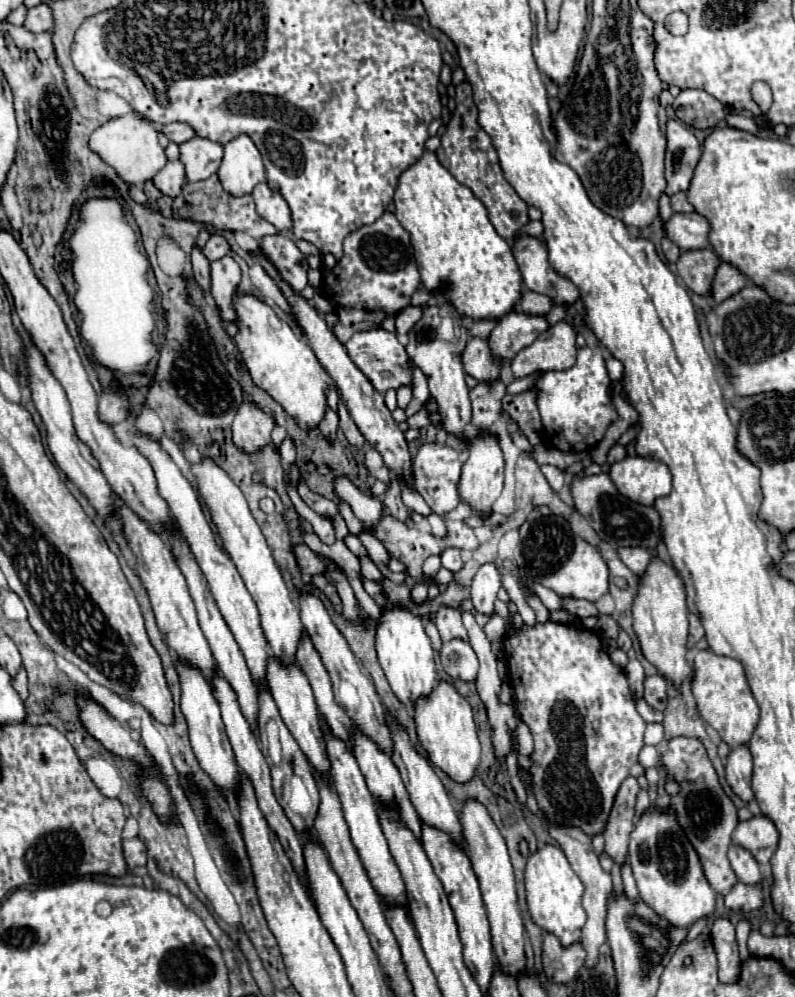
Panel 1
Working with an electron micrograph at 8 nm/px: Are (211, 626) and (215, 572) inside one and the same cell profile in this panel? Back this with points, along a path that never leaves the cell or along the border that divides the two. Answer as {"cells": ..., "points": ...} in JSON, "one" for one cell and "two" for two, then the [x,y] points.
{"cells":"two","points":[[174,520],[190,545],[200,570],[202,570],[203,575],[206,577],[212,596],[246,659],[253,683],[255,683]]}

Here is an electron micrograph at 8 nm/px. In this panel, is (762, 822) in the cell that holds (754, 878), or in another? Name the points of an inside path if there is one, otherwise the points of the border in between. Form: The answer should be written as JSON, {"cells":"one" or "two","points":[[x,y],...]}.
{"cells":"two","points":[[732,843],[746,848],[759,862],[761,867]]}

